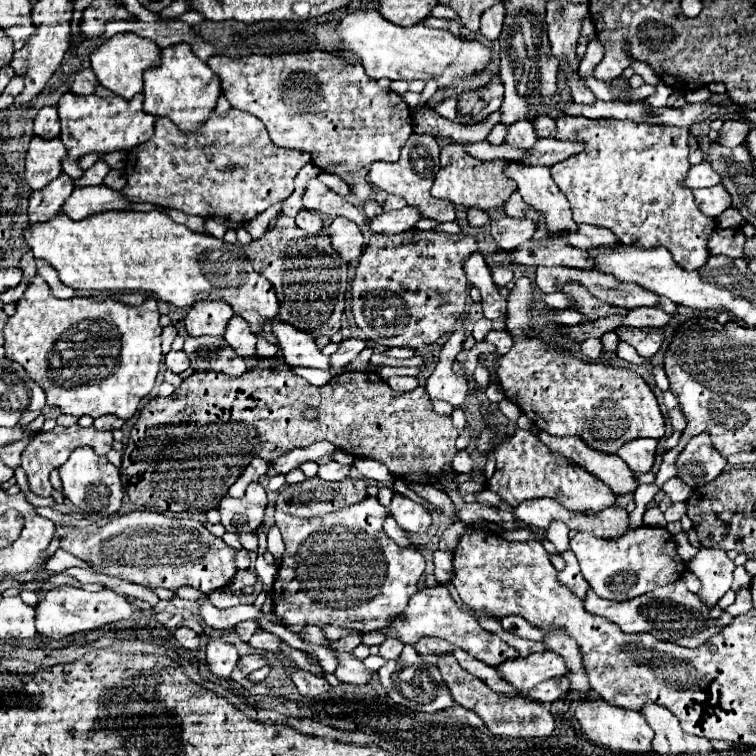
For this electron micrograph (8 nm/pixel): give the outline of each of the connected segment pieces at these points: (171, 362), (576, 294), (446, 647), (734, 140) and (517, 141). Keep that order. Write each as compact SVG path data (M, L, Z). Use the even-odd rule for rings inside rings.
M172 350L172 352L166 354L164 360L166 360L166 366L176 374L182 374L190 366L190 360L188 360L188 356L184 352L174 352Z
M570 282L562 288L564 294L568 294L574 302L574 310L580 312L584 316L584 320L592 322L592 320L598 320L602 316L610 316L610 314L628 314L626 308L616 308L616 306L610 306L606 302L600 302L598 298L594 298L582 284L578 282Z
M422 638L418 644L414 644L414 650L418 654L434 654L434 656L446 656L454 652L454 646L440 638Z
M726 120L720 134L718 134L718 142L728 146L728 148L736 148L738 144L744 144L748 132L750 132L748 122L744 122L744 120Z
M518 120L512 126L508 126L508 134L506 134L506 144L520 148L520 150L528 150L532 148L532 144L538 140L536 132L532 132L532 122L530 120Z

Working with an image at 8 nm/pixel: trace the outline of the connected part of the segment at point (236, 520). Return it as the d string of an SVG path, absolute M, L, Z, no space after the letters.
M252 482L238 500L224 496L218 506L224 528L228 532L256 532L262 524L266 502L266 492L258 482Z

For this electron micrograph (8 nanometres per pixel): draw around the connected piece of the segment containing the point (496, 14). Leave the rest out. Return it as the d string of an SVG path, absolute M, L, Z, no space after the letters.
M502 4L488 8L480 20L480 32L488 40L498 40L498 34L502 30L502 20L504 20L504 6Z

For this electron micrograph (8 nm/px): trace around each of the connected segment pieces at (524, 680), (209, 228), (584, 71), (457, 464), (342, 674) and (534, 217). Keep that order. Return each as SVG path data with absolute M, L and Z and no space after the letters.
M552 650L530 654L528 658L506 660L496 670L498 670L498 676L508 684L512 684L520 694L528 692L530 688L534 688L536 684L548 678L558 678L568 674L564 660Z
M208 218L204 220L204 232L208 232L214 238L224 238L226 232L226 220L224 218Z
M594 38L587 46L587 50L584 58L581 60L579 65L579 75L581 77L591 76L593 74L594 68L600 62L604 56L604 47L600 42Z
M466 450L458 452L452 460L452 468L456 468L456 472L472 472L472 466L474 466L474 462Z
M340 654L340 666L336 670L336 676L342 682L364 686L364 684L368 684L372 680L374 672L366 670L366 666L358 658L354 658L352 654Z
M514 192L510 196L510 200L504 204L504 212L506 212L506 216L512 216L512 218L528 218L538 228L538 214L532 212L532 208L528 208L528 204L524 204L524 200L520 200L518 192Z

